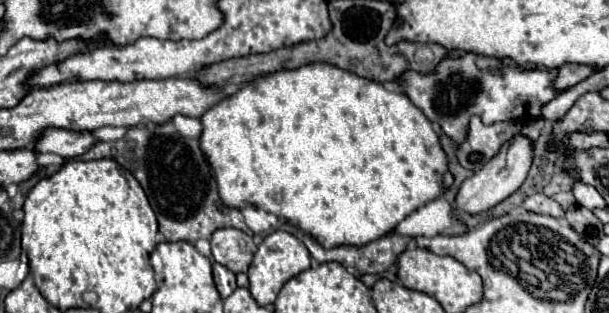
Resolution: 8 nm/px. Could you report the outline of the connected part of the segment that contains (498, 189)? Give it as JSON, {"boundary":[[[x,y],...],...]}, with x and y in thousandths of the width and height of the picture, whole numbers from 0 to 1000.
{"boundary":[[[857,425],[844,431],[834,457],[828,457],[821,470],[821,482],[788,540],[782,546],[775,565],[768,565],[749,629],[749,693],[755,693],[759,681],[791,681],[808,668],[811,655],[818,655],[821,642],[828,642],[831,629],[837,629],[864,572],[870,534],[874,534],[874,495],[877,495],[877,457],[860,438]]]}

